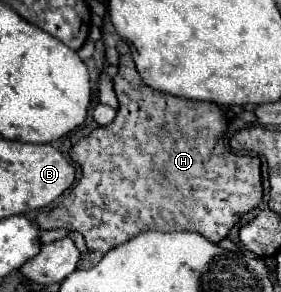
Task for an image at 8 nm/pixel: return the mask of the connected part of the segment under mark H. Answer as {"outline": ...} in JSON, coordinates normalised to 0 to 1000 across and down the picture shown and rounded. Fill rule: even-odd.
{"outline":[[[423,137],[416,171],[431,185],[423,247],[402,267],[402,301],[423,342],[416,397],[395,425],[338,438],[253,507],[246,527],[288,568],[295,603],[217,685],[217,699],[203,699],[189,719],[146,719],[125,753],[146,788],[231,781],[295,801],[310,863],[281,890],[288,921],[338,911],[374,863],[516,788],[701,788],[730,801],[737,822],[779,836],[836,760],[865,733],[915,712],[936,678],[922,541],[829,527],[794,486],[794,452],[808,445],[801,390],[751,349],[658,342],[523,295],[473,219],[452,144]]]}

